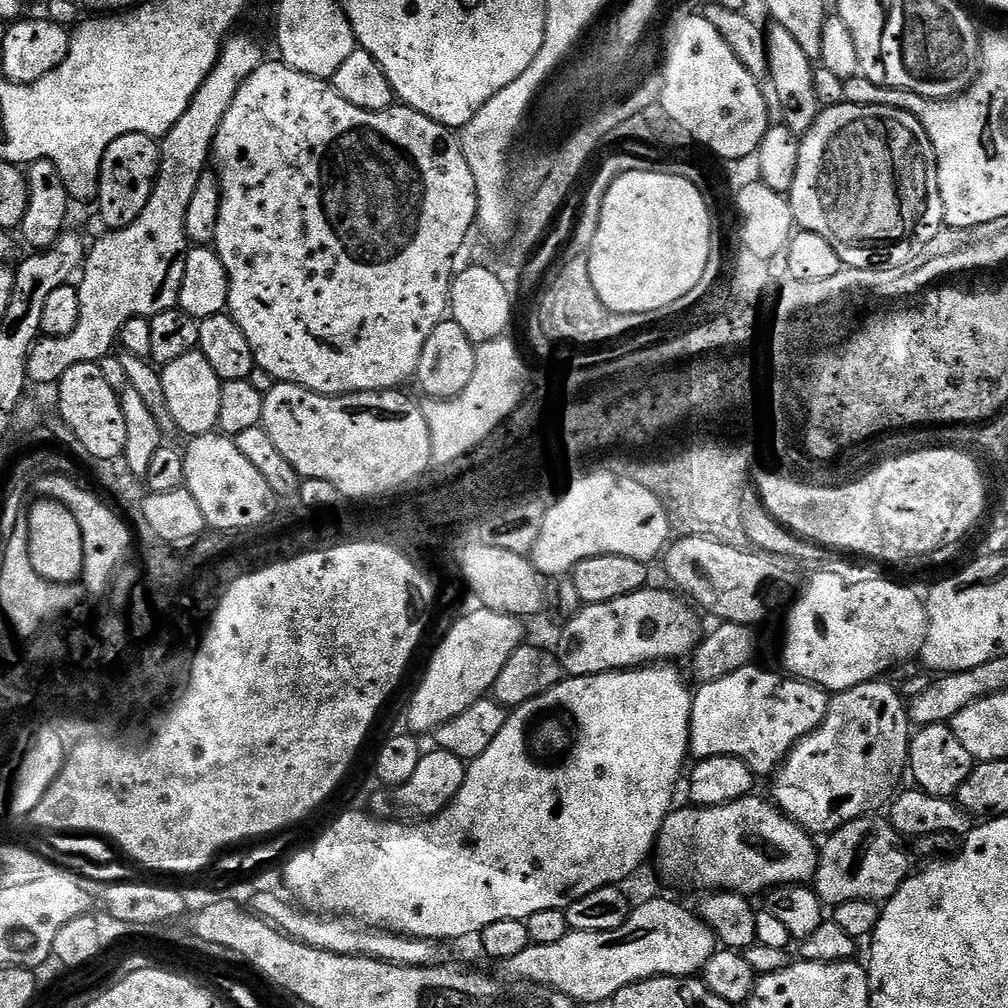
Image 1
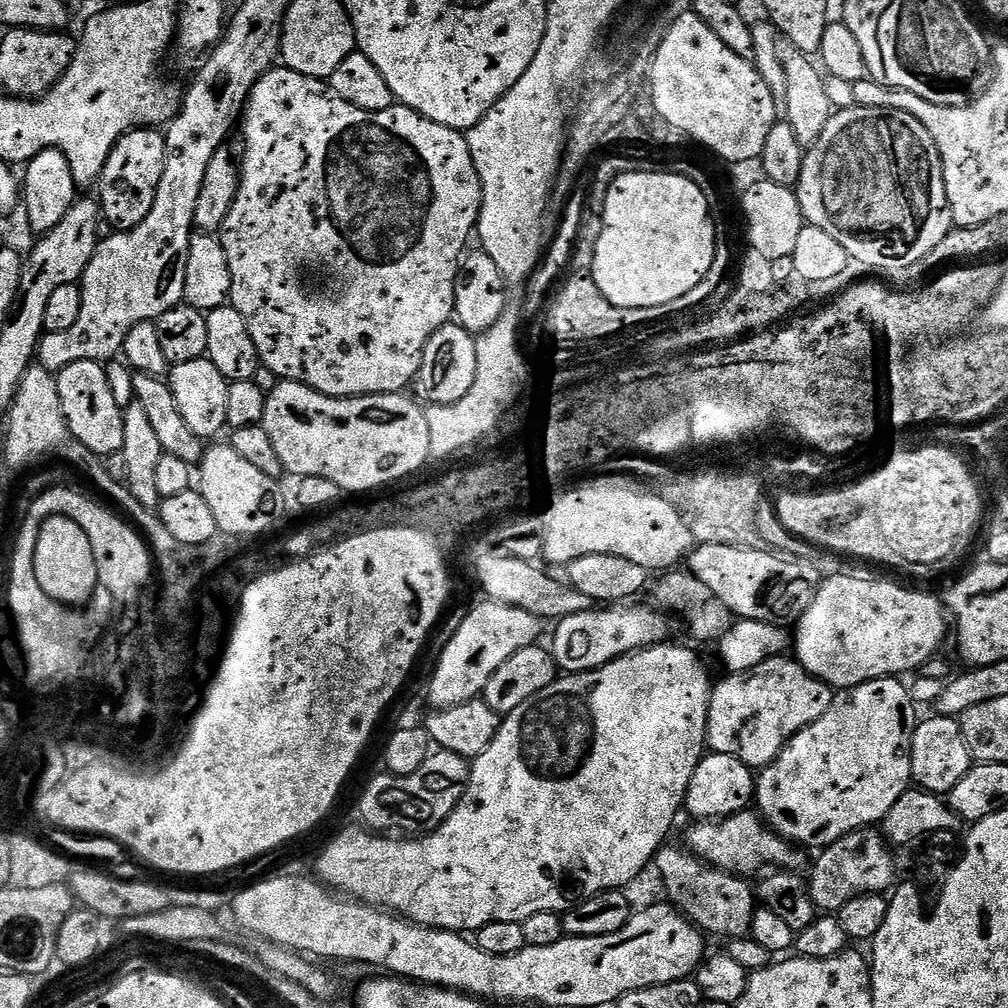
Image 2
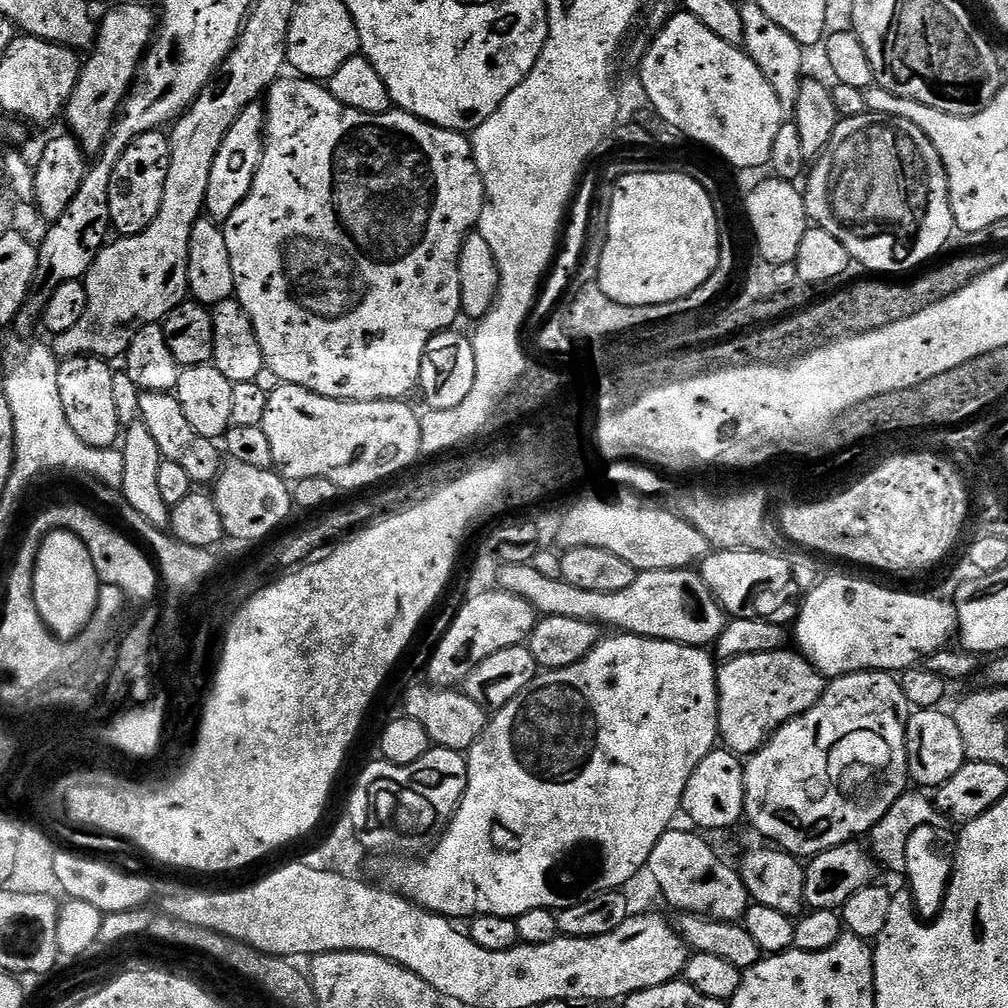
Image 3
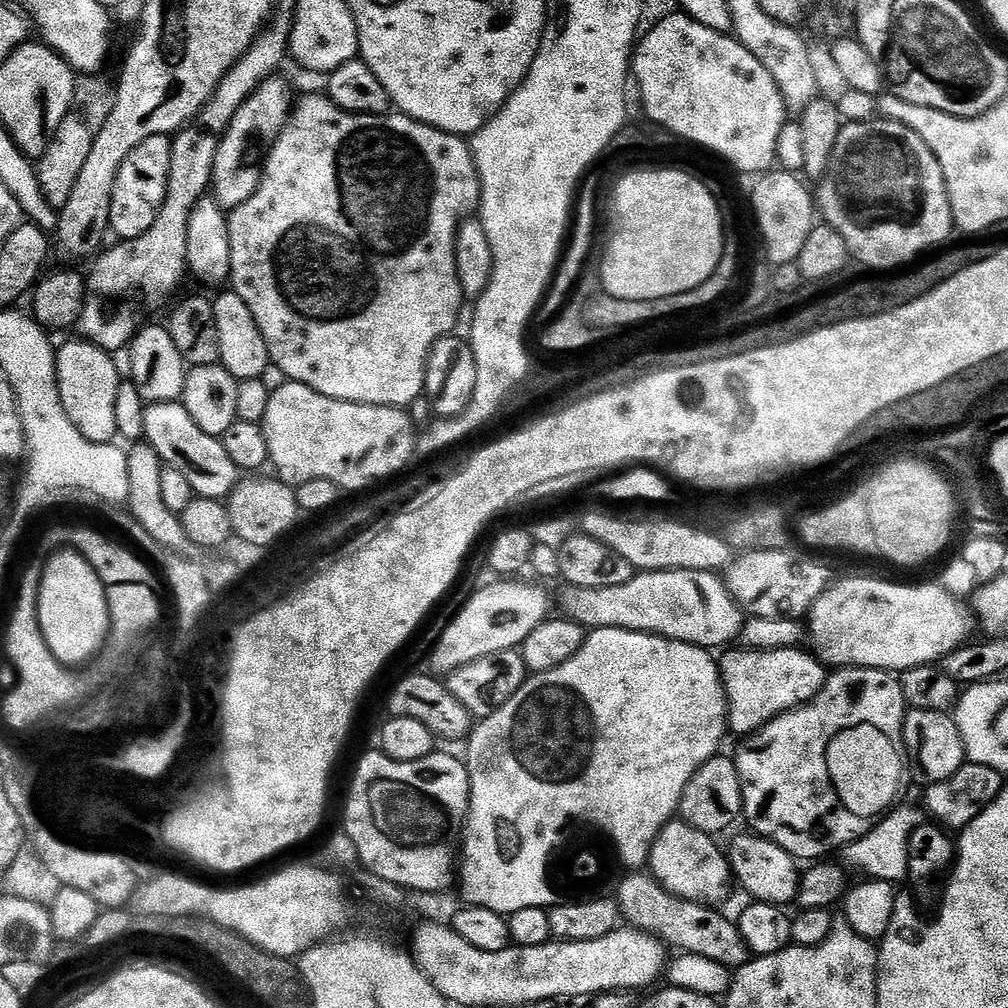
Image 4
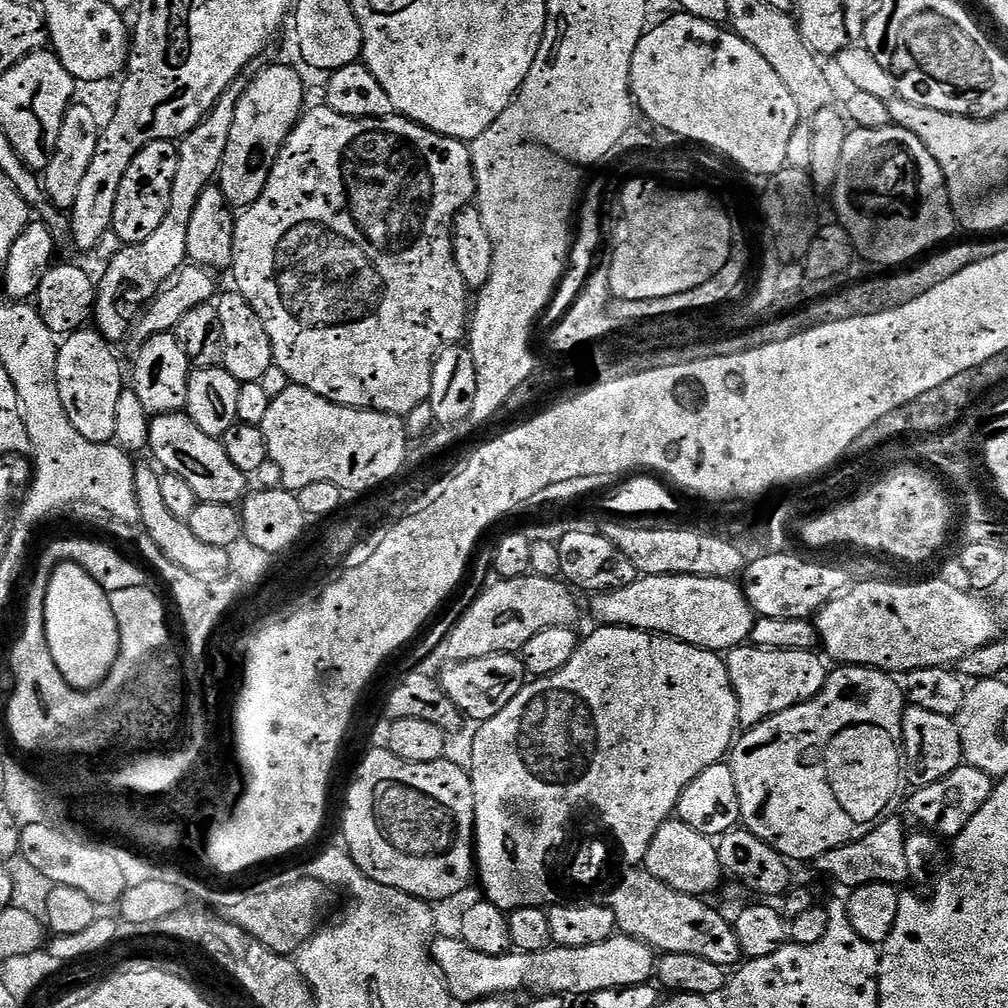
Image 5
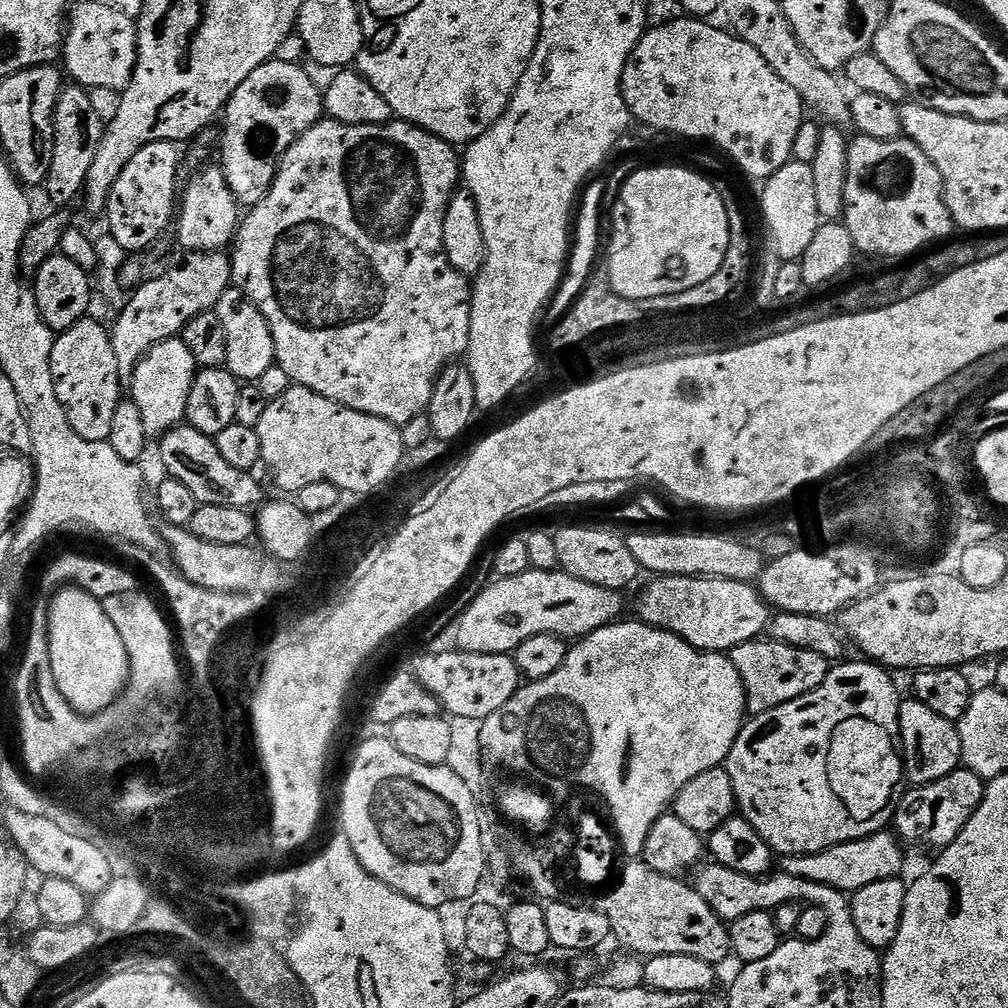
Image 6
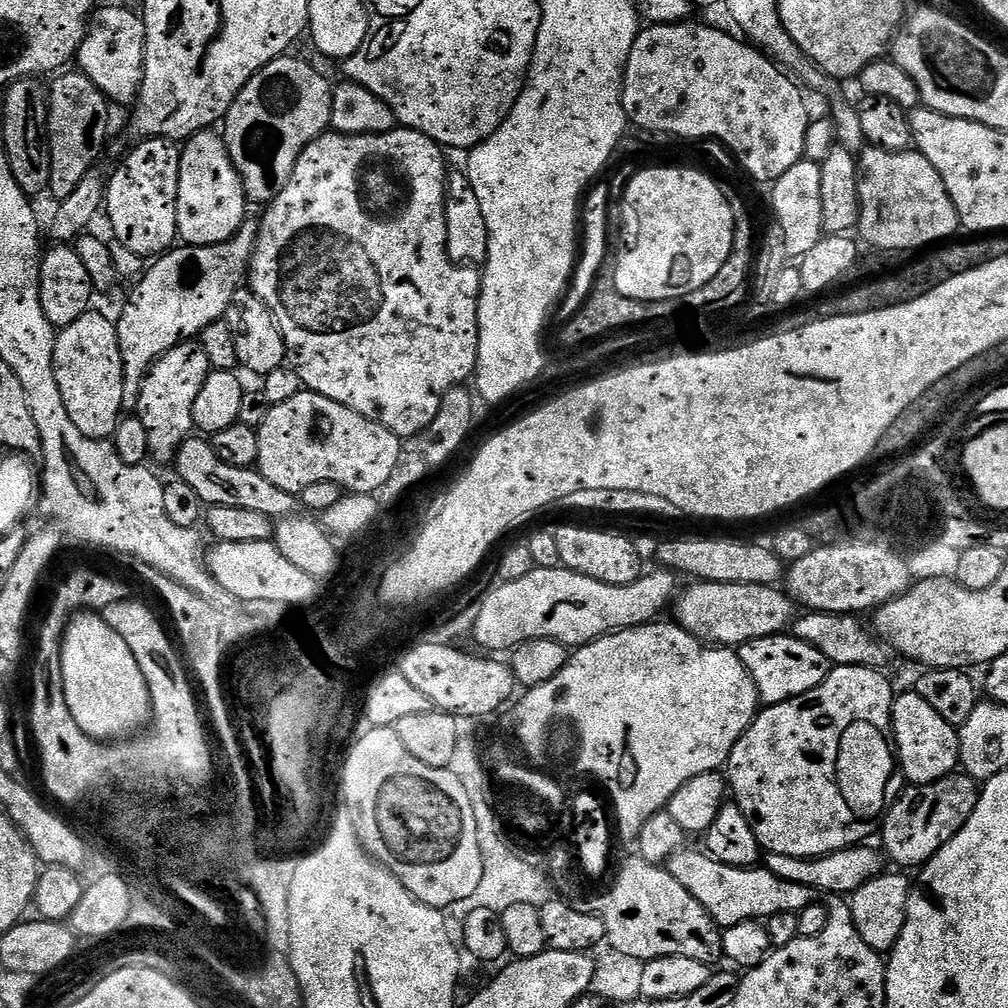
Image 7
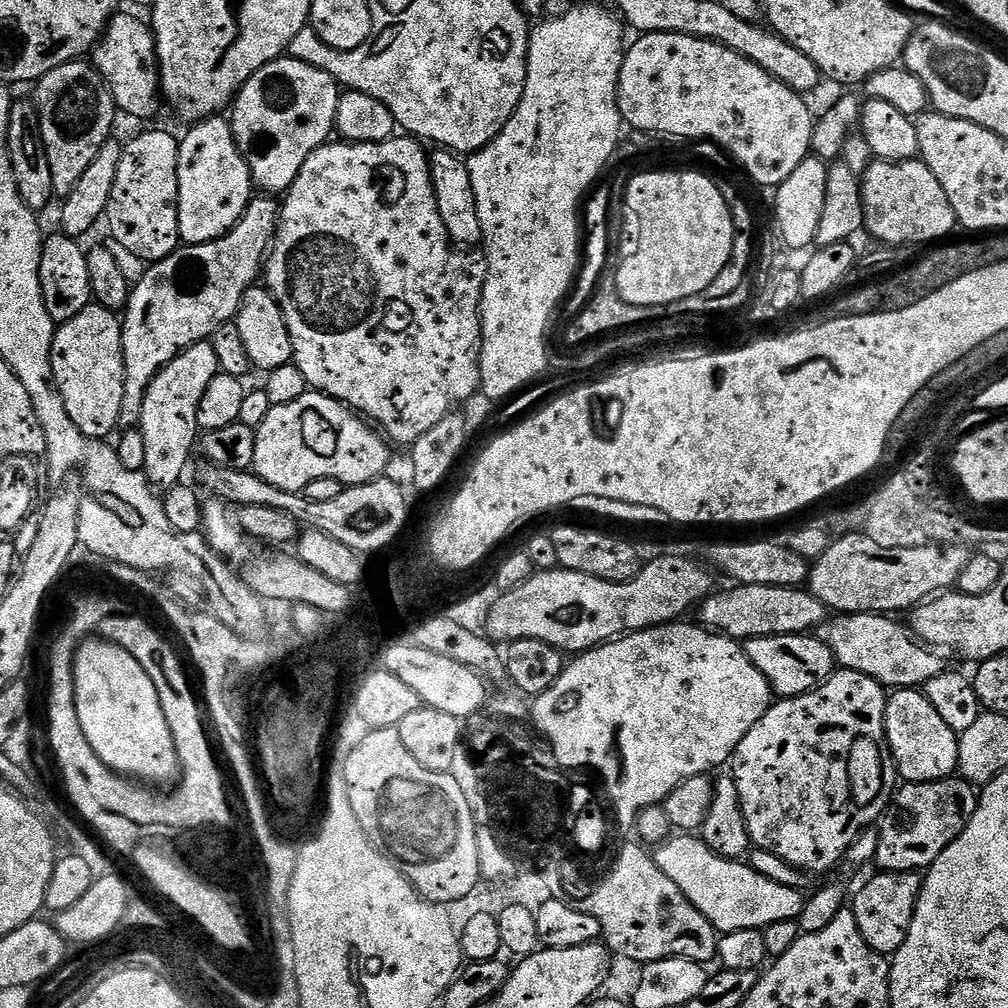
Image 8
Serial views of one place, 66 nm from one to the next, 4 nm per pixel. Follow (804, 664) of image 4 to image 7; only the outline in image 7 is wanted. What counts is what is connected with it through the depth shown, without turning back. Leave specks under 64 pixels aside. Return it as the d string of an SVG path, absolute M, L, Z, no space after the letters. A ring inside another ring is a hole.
M791 634L754 638L739 645L738 651L742 666L746 666L750 678L754 678L754 686L764 706L781 704L814 690L828 677L830 671L828 659L822 650L814 650L814 646Z

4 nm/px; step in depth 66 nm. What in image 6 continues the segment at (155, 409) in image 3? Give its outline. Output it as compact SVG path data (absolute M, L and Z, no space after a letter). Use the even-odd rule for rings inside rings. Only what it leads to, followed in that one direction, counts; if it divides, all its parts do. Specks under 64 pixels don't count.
M181 426L170 429L159 441L160 460L169 477L177 479L198 502L210 506L234 506L235 508L255 509L265 503L266 497L252 472L234 470L222 453L218 451L215 439L202 434L197 428Z

